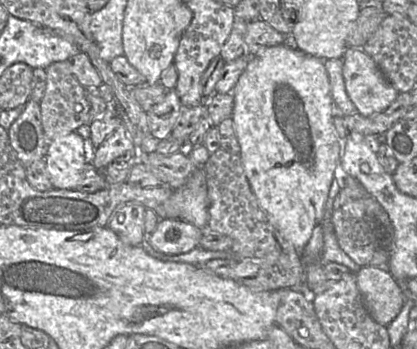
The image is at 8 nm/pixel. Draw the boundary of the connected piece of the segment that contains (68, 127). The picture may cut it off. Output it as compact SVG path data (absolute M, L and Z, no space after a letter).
M67 61L50 64L46 69L46 89L40 101L42 127L48 141L76 131L89 122L90 104L83 87L73 75Z

